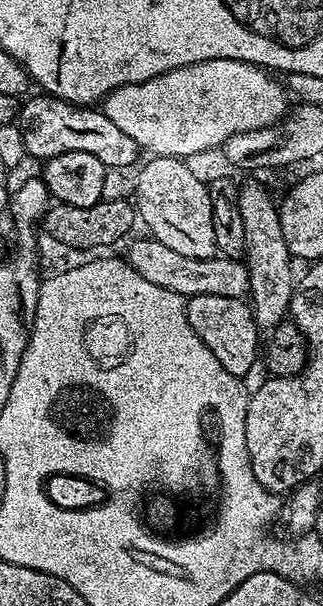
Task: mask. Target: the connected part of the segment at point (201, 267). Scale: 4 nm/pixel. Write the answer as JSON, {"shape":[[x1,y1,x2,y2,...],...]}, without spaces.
{"shape":[[153,238,145,239,131,239,130,249,124,253,126,263,132,266,132,270,136,270,136,274,140,274,140,278,148,278,148,282,164,286,164,290,172,290,183,298,200,294,220,294,224,298,241,300,249,293,248,270,241,259,221,254,216,254,212,258,187,258,177,250,168,250,164,242]]}

